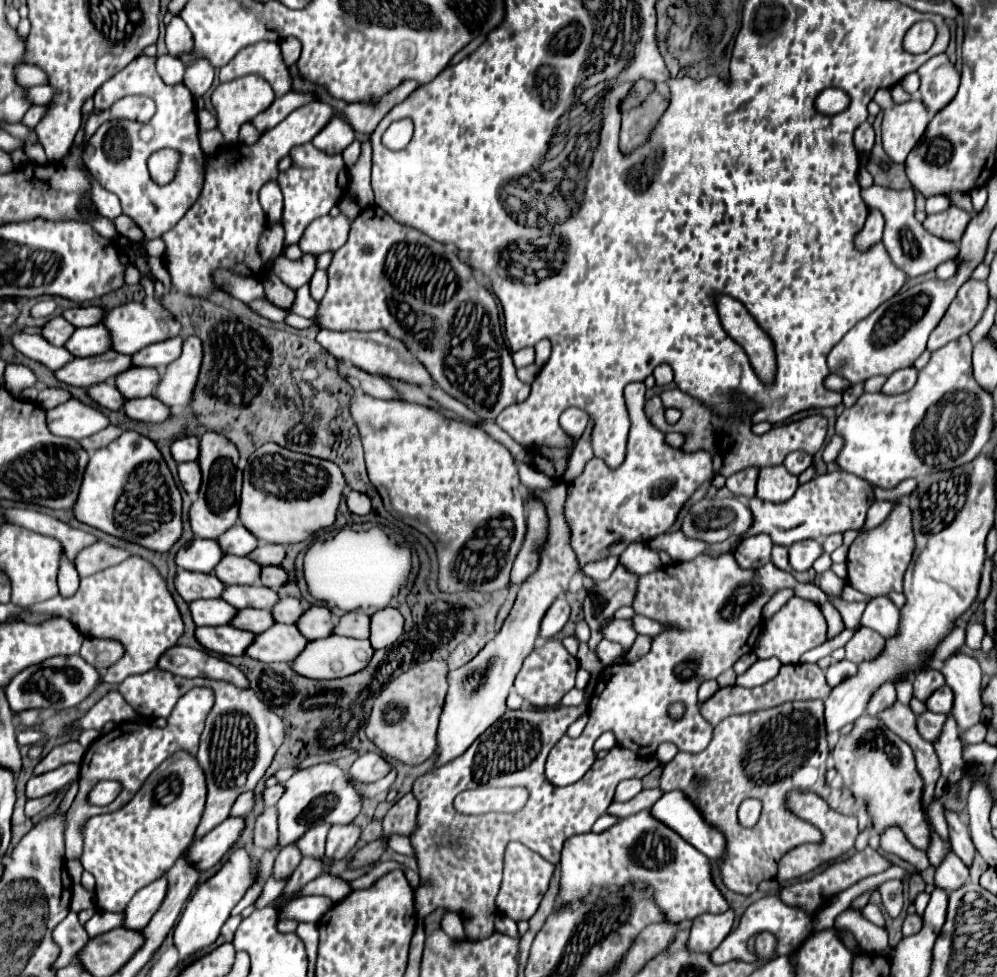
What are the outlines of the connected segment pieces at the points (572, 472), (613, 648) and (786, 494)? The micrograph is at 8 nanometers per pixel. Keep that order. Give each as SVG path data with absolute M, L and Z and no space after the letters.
M590 418L590 420L588 420L588 426L586 426L586 430L584 430L584 434L582 434L582 444L576 444L576 448L574 448L574 454L572 454L572 458L570 458L570 466L568 466L566 476L564 476L564 482L566 482L566 484L568 484L568 480L572 480L576 474L580 474L580 472L584 470L584 464L594 456L594 454L592 454L592 444L590 444L592 424L594 424L594 420Z
M602 638L602 640L598 642L598 646L596 646L596 654L598 654L606 664L612 664L612 660L614 660L616 656L622 656L624 650L622 650L620 644Z
M780 464L760 470L756 496L766 502L786 502L794 496L796 488L798 488L798 478Z

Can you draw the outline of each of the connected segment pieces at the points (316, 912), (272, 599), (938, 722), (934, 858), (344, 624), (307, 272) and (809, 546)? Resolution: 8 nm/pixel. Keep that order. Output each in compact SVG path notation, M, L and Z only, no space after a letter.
M306 896L292 900L278 914L280 920L296 920L296 922L318 922L324 912L332 908L332 900L326 896Z
M262 584L226 586L220 598L226 600L236 610L242 610L242 608L264 608L264 610L270 610L278 602L276 590L264 588Z
M922 712L918 718L916 718L916 728L920 732L920 736L928 742L934 742L940 732L942 732L942 726L944 726L944 720L946 716L936 716L934 712Z
M932 830L932 844L930 844L930 848L928 848L928 860L930 860L930 866L938 866L940 864L940 860L942 860L942 856L944 856L944 852L948 850L948 846L940 840L940 836L936 836L934 834L934 830Z
M348 612L336 620L332 632L338 636L368 638L368 620L370 620L370 616L366 616L362 612Z
M304 254L300 260L292 262L292 260L288 260L286 256L280 256L280 258L274 262L272 272L274 272L276 276L280 276L282 282L288 284L290 288L300 288L300 286L308 284L310 278L312 278L312 274L316 272L316 258Z
M804 540L804 542L796 542L790 548L790 566L798 572L812 568L814 560L822 554L820 542L816 540Z

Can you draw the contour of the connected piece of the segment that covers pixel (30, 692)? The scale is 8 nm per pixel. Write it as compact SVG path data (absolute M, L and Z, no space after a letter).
M54 656L40 664L32 664L16 674L6 686L6 696L12 710L28 710L28 708L54 708L64 710L80 704L84 698L92 694L98 682L98 672L90 666L82 656Z

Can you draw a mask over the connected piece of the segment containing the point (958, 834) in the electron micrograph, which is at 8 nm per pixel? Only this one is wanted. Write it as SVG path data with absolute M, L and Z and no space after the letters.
M946 812L946 820L948 820L948 828L950 828L950 844L952 844L952 850L958 854L958 858L966 866L972 866L972 860L976 856L976 848L972 844L968 826L962 824L962 820L958 818L958 814L954 814L954 812Z

